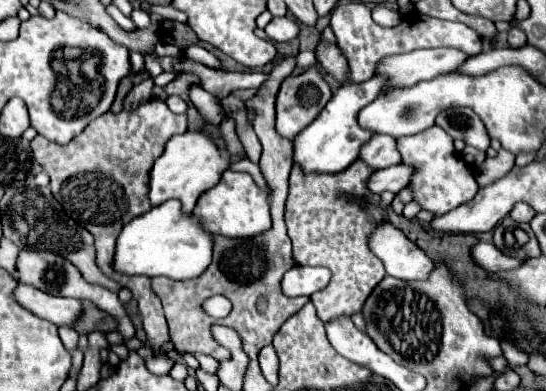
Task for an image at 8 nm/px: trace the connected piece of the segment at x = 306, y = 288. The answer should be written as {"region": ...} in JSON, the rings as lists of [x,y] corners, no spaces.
{"region":[[[293,266],[285,272],[281,286],[287,296],[311,296],[323,290],[331,280],[331,270],[323,266]]]}

